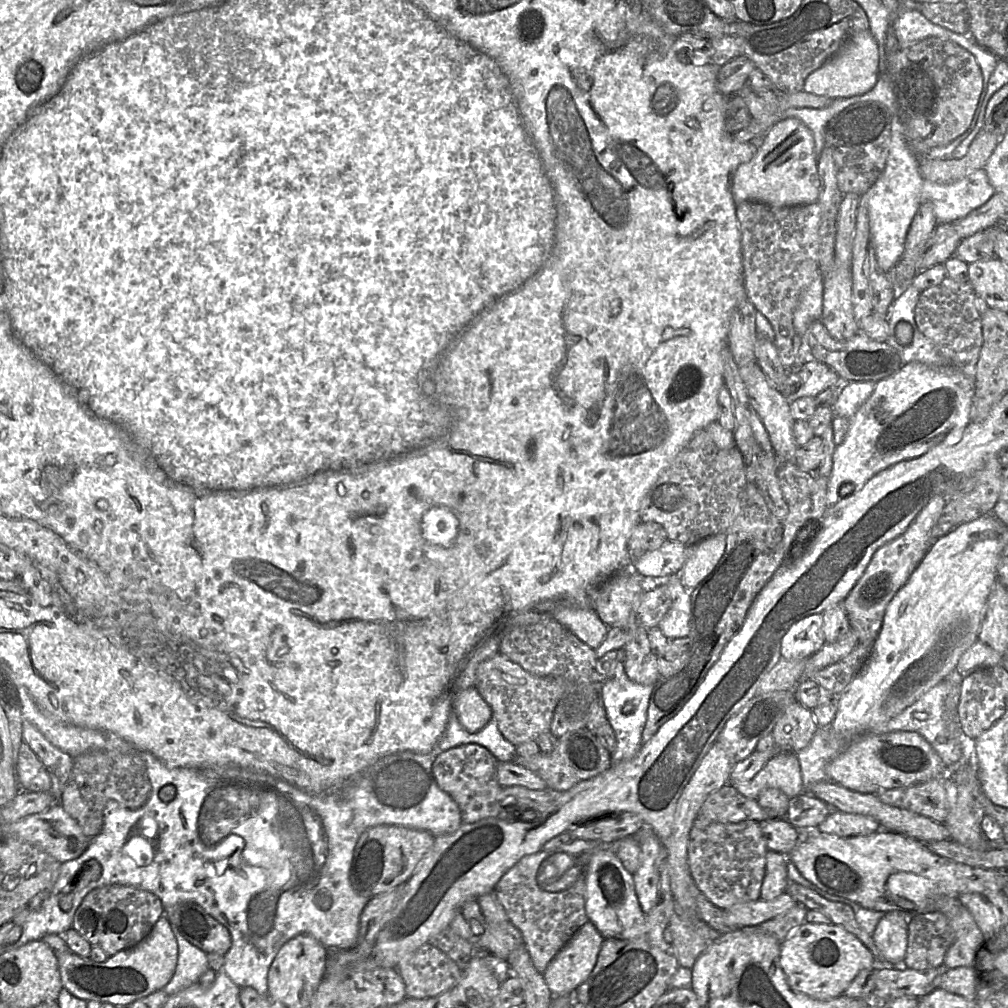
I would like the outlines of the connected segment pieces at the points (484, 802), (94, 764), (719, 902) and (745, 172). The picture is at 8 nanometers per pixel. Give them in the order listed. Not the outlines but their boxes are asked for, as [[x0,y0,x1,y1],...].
[[432,743,519,823],[58,751,151,838],[687,820,766,911],[732,118,819,207]]

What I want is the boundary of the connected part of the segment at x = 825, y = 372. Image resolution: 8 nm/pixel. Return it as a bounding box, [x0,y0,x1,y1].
[777,359,841,403]

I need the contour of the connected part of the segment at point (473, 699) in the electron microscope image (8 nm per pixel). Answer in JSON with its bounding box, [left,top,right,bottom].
[452,687,492,732]

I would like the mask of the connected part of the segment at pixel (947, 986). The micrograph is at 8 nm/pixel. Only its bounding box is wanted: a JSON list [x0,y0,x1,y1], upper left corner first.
[936,967,979,1001]

